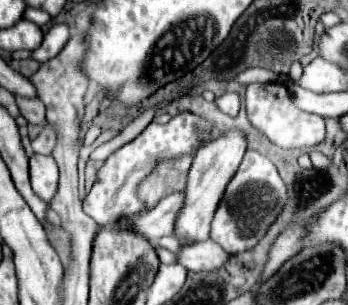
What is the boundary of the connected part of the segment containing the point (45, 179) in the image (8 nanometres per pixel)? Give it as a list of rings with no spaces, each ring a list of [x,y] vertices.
[[[32,155],[30,159],[30,183],[34,193],[44,201],[52,203],[52,197],[58,191],[58,165],[52,157]]]

